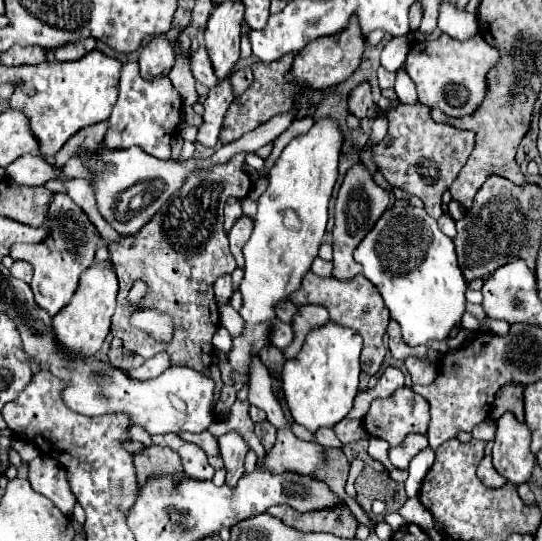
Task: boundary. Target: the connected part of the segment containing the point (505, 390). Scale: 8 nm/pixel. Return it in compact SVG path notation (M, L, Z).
M505 384L493 402L493 418L497 420L503 412L513 412L517 420L525 420L525 404L523 404L523 384Z

